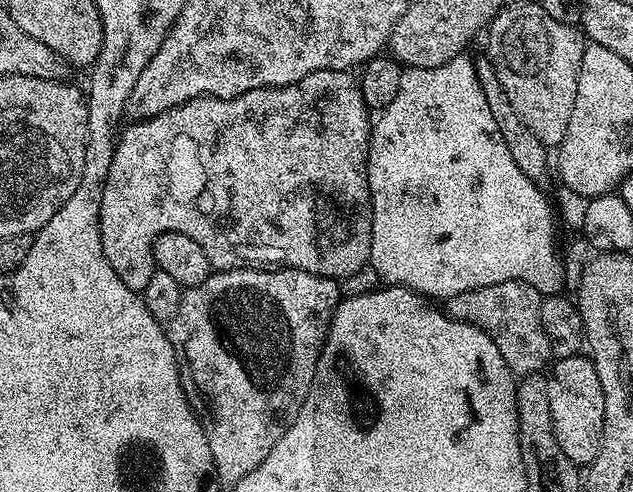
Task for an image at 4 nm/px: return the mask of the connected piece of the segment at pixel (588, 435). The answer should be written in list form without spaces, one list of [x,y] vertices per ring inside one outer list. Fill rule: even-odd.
[[[579,354],[553,361],[548,372],[548,406],[552,406],[552,426],[556,442],[560,442],[560,450],[568,454],[573,464],[590,465],[598,456],[598,445],[602,439],[604,390],[589,355]]]

